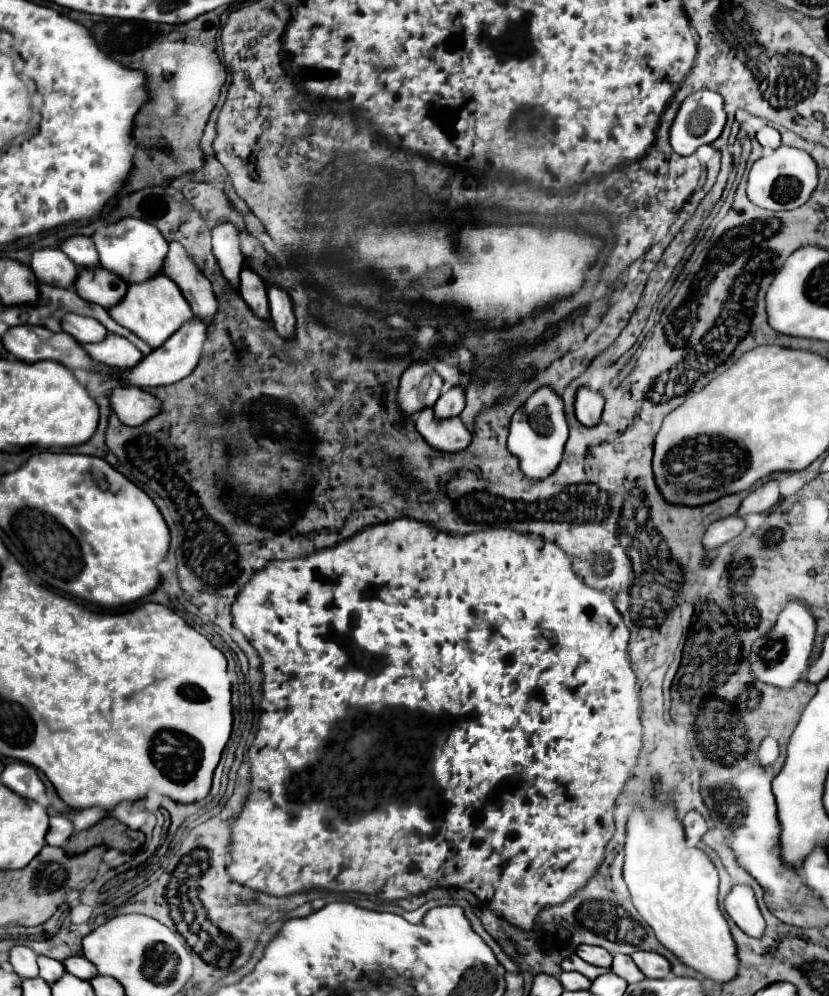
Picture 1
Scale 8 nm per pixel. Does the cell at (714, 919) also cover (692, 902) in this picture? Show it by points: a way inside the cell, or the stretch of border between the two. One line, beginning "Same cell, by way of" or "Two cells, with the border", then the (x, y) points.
Same cell, by way of (703, 910)

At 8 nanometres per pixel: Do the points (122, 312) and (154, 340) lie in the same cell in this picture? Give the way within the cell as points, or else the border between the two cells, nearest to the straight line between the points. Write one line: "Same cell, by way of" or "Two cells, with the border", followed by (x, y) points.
Same cell, by way of (139, 326)

